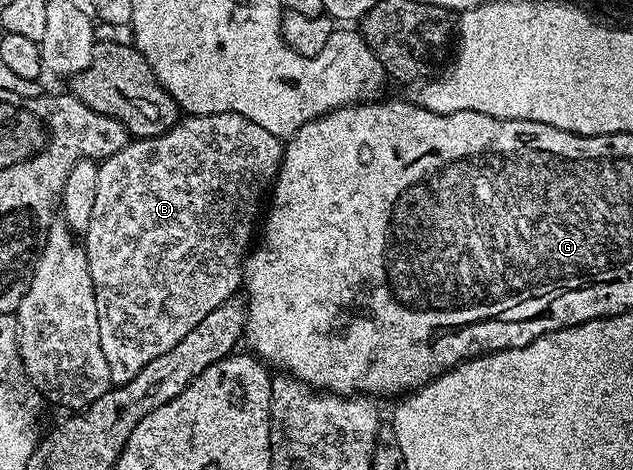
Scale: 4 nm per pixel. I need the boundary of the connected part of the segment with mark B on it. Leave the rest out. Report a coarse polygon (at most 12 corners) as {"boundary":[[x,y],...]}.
{"boundary":[[188,115],[99,164],[113,384],[241,290],[284,143]]}

